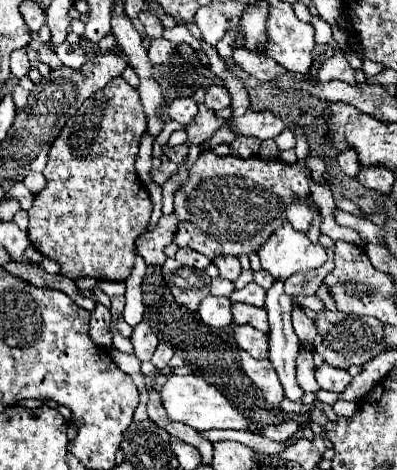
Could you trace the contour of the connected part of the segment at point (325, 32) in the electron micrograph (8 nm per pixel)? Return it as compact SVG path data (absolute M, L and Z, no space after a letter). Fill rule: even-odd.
M312 17L311 24L314 27L314 38L316 44L331 44L334 47L334 44L337 44L333 39L332 29L330 25L323 18Z

